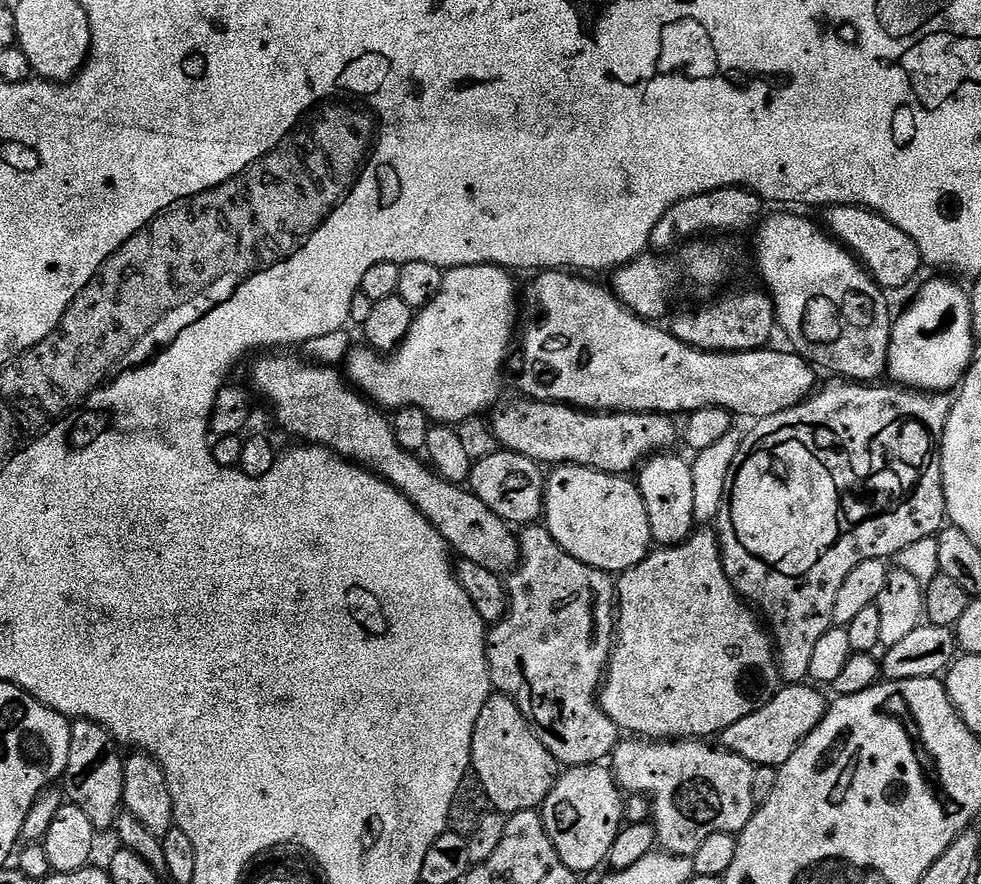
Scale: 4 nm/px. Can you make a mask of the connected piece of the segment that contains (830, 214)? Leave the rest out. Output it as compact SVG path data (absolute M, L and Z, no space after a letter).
M853 204L831 205L825 212L825 229L867 268L881 288L904 288L908 280L915 278L916 271L922 268L918 246L885 216Z

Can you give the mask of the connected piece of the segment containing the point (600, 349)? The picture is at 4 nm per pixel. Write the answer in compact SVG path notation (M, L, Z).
M544 270L539 273L540 276L528 288L528 293L523 293L522 304L528 307L528 325L523 325L522 336L524 332L524 369L520 372L520 388L525 397L533 400L546 400L558 404L570 404L581 410L595 410L598 412L662 412L665 414L687 414L697 412L703 408L724 408L727 412L740 416L752 416L759 418L778 414L782 410L790 410L798 406L812 395L817 387L817 373L810 367L809 361L795 351L788 352L768 352L767 347L756 349L755 352L703 352L697 348L692 348L689 344L684 344L673 336L667 327L659 328L659 323L645 320L643 316L638 316L631 312L611 287L595 284L595 279L585 278L580 274L573 274L568 270Z

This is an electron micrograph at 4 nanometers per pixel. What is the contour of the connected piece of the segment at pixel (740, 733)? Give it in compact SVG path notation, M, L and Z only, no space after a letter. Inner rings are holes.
M807 683L781 687L770 698L770 702L754 710L754 714L746 714L746 718L719 733L719 743L729 752L746 758L746 762L753 766L780 769L790 754L794 754L794 750L798 750L802 741L812 733L814 726L824 721L824 715L828 712L829 697L824 697L819 687L808 687Z

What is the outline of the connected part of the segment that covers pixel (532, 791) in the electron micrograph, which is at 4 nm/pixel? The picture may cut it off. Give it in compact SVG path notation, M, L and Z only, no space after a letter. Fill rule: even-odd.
M493 694L482 706L472 739L471 771L482 782L489 805L505 814L539 809L558 779L554 754L542 746L532 724L509 696Z

